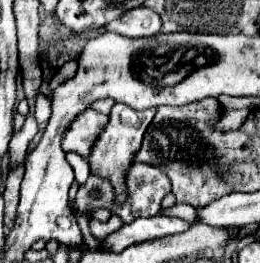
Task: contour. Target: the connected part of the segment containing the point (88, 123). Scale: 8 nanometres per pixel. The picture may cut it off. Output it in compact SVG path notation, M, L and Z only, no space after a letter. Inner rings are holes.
M85 110L81 116L77 116L77 120L69 126L69 132L65 132L63 136L63 150L69 152L77 152L83 158L91 156L91 150L95 146L95 142L99 140L101 132L107 126L107 116L97 112L97 110Z

